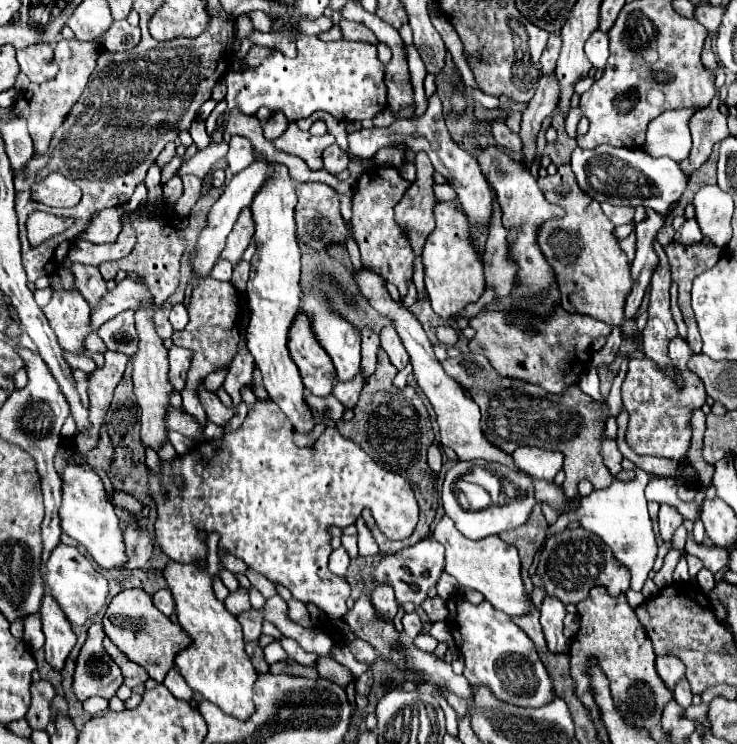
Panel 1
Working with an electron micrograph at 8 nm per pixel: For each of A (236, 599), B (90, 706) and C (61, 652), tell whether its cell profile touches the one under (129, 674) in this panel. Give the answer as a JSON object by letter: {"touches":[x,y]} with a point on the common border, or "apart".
{"A":"apart","B":"apart","C":"apart"}

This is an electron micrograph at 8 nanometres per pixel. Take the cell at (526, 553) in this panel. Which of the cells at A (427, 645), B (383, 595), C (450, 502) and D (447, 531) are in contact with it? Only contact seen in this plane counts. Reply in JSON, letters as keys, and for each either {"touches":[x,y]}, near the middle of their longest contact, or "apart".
{"A":"apart","B":"apart","C":{"touches":[520,524]},"D":{"touches":[519,560]}}

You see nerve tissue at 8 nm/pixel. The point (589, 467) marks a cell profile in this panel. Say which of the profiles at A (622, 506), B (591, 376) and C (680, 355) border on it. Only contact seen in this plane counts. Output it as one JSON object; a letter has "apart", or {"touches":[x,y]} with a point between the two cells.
{"A":{"touches":[606,486]},"B":{"touches":[589,394]},"C":{"touches":[622,382]}}

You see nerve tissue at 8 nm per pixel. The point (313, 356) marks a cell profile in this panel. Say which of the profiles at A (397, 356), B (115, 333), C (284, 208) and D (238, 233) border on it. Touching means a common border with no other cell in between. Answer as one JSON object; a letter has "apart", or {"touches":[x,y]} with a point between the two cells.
{"A":"apart","B":"apart","C":{"touches":[289,352]},"D":"apart"}

